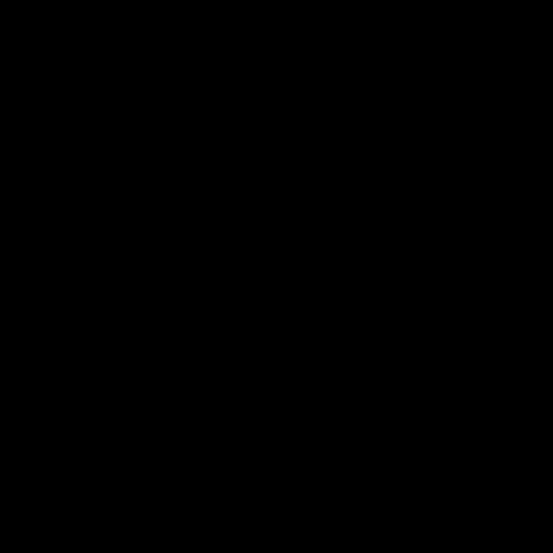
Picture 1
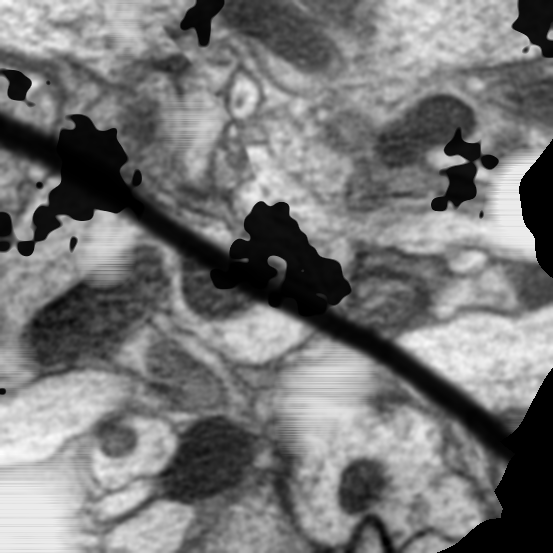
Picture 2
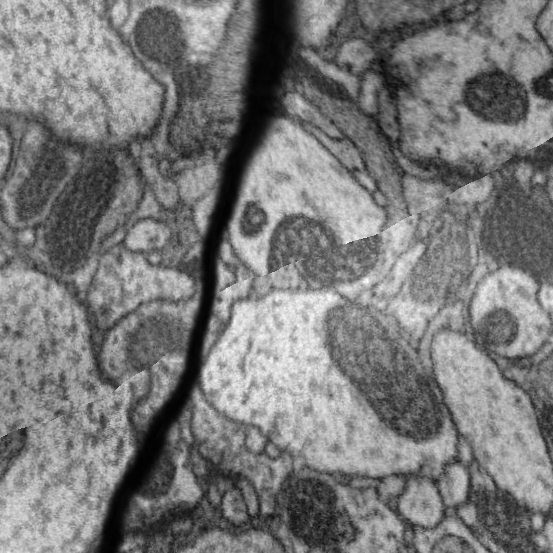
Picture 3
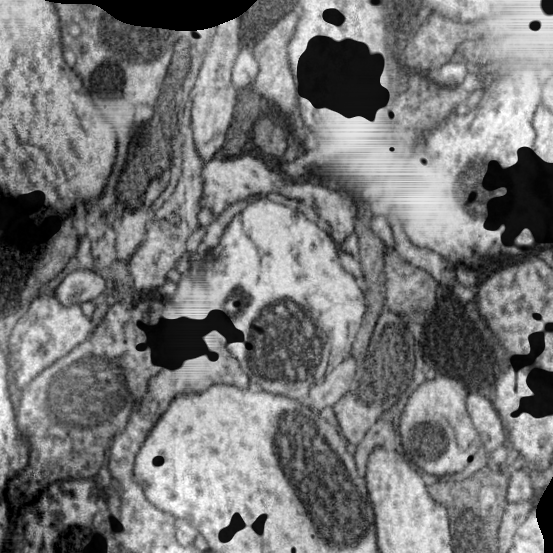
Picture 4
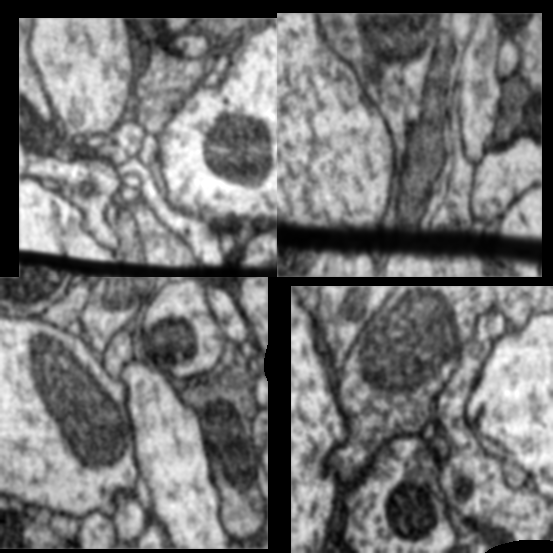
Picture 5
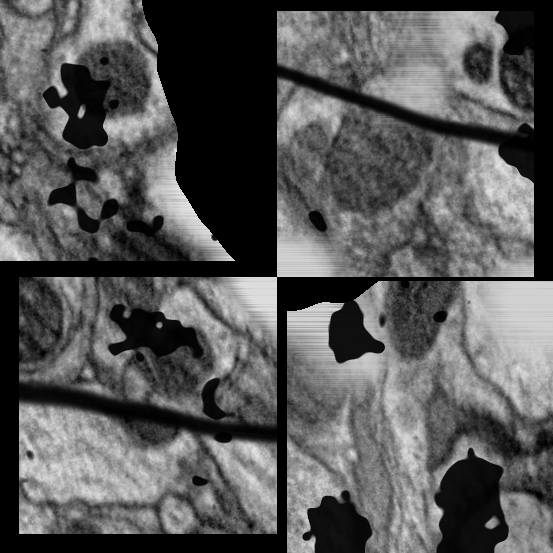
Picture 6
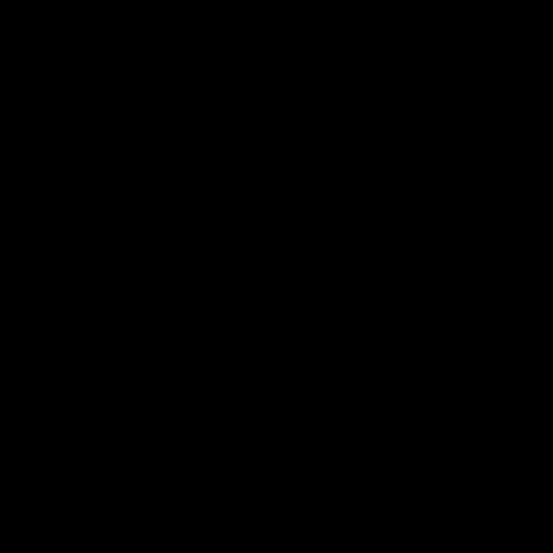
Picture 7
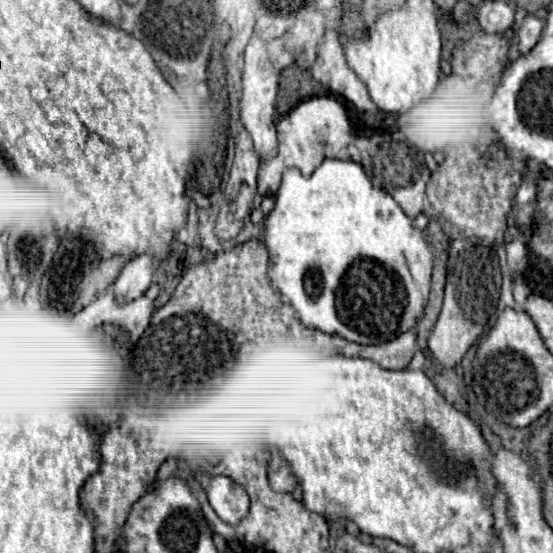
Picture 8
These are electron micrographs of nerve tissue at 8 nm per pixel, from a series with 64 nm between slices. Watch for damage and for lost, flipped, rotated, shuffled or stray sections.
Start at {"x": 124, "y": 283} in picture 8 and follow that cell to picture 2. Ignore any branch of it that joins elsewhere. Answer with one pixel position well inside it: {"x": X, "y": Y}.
{"x": 244, "y": 97}

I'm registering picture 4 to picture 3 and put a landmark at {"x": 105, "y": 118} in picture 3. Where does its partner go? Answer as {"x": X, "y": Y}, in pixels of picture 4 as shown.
{"x": 51, "y": 163}

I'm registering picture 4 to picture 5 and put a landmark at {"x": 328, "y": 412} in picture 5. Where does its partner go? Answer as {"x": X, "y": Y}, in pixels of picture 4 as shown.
{"x": 3, "y": 448}

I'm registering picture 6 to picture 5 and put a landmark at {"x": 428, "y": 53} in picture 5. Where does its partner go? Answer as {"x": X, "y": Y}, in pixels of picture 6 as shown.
{"x": 348, "y": 399}

